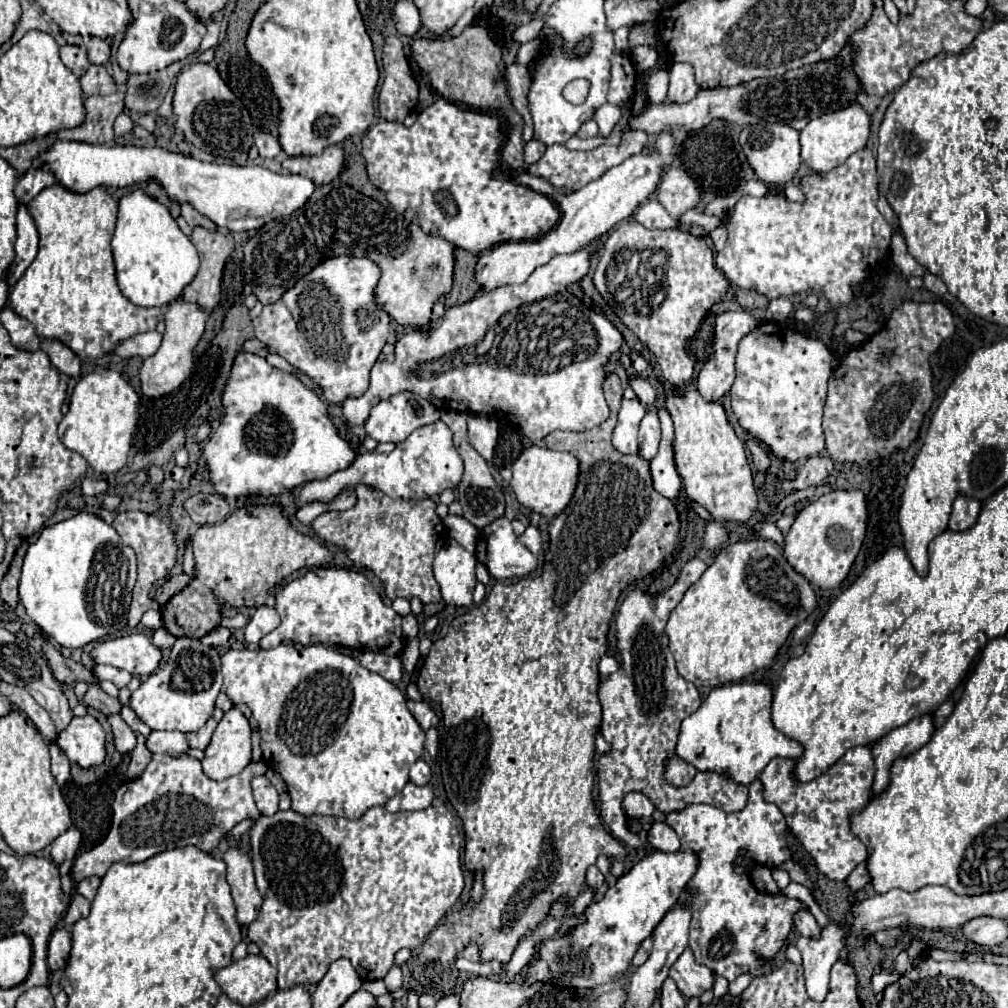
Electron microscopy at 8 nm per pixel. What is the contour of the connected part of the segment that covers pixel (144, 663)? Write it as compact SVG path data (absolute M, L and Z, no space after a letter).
M135 632L117 640L99 642L93 650L93 658L97 664L123 668L133 676L149 676L161 666L163 652L153 646L145 634Z

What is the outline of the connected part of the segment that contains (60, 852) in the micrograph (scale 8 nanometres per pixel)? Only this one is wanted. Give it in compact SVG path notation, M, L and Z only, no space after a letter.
M69 828L65 834L61 834L53 844L51 844L51 858L53 862L61 864L65 858L75 858L81 842L81 832L77 828Z

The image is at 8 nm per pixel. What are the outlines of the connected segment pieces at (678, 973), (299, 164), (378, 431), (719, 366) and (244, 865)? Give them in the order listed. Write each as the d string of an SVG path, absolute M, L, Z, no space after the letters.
M685 948L685 952L673 964L669 976L675 980L677 988L685 998L701 996L705 990L711 990L715 984L715 974L707 966L695 964L693 952L689 948Z
M343 144L329 146L319 156L297 156L283 160L283 168L287 168L293 174L311 178L317 186L321 186L323 182L337 180L343 174L345 166L347 166L347 156Z
M401 392L379 402L365 422L367 436L377 442L403 442L413 430L439 420L439 410L429 400Z
M737 310L737 312L723 312L717 316L715 322L715 352L713 356L703 364L699 376L697 376L697 390L699 394L709 400L709 402L719 402L731 388L733 380L735 380L735 352L737 352L737 344L743 340L743 336L747 336L751 330L757 328L757 320L745 312L745 310Z
M231 846L225 852L215 850L213 856L227 864L227 882L231 886L231 894L233 894L233 900L237 906L239 924L243 924L243 926L251 924L255 920L261 900L263 900L255 886L251 856L237 846Z

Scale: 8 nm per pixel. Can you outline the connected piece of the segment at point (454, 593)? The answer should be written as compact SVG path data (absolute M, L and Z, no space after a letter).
M449 542L441 548L433 562L433 572L445 604L455 608L473 604L473 588L477 584L475 566L475 556L457 542Z

